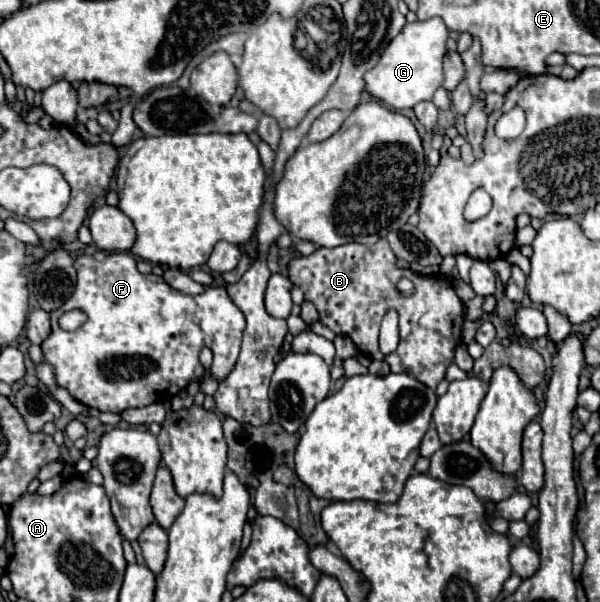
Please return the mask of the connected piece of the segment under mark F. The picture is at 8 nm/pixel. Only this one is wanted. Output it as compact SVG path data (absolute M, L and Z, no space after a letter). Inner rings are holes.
M109 253L103 261L95 261L91 255L79 255L75 259L75 269L75 293L51 313L51 335L41 343L41 351L43 361L55 369L57 385L67 389L69 395L85 407L123 413L125 409L147 407L171 399L191 381L203 381L205 369L199 363L199 349L203 345L213 351L213 365L209 369L213 379L223 381L235 369L245 317L231 301L225 287L207 287L201 295L179 293L169 287L163 277L153 273L141 275L135 257L129 253ZM69 309L81 309L87 315L87 321L75 331L63 331L57 325L57 319Z

